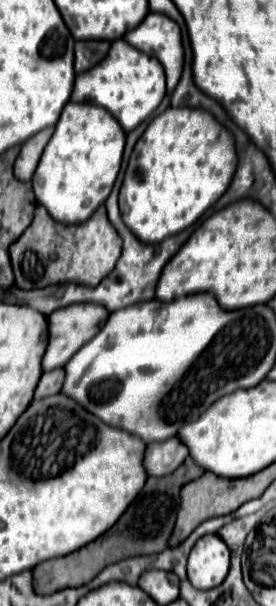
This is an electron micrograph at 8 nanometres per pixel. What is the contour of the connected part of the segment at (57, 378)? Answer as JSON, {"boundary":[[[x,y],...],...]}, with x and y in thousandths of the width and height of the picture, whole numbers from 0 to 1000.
{"boundary":[[[196,609],[196,612],[174,612],[145,622],[138,635],[130,635],[130,645],[123,645],[123,662],[130,658],[159,658],[174,652],[203,652],[217,649],[217,639],[232,632],[232,609]]]}

